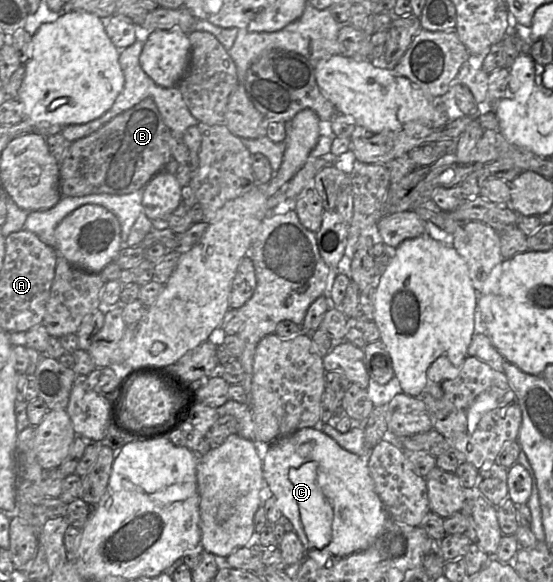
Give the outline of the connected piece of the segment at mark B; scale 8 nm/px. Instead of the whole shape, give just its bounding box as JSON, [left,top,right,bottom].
[59,97,172,196]

